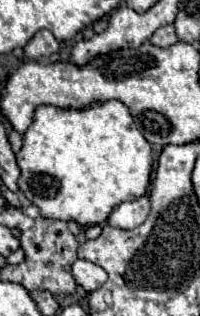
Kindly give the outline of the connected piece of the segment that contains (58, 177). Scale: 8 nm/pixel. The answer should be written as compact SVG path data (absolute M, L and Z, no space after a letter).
M118 100L92 102L86 108L58 108L42 104L36 108L34 120L22 138L24 144L16 154L20 168L18 188L34 206L40 208L44 218L74 220L80 226L102 224L120 202L144 196L150 184L152 148L134 126L128 108Z

